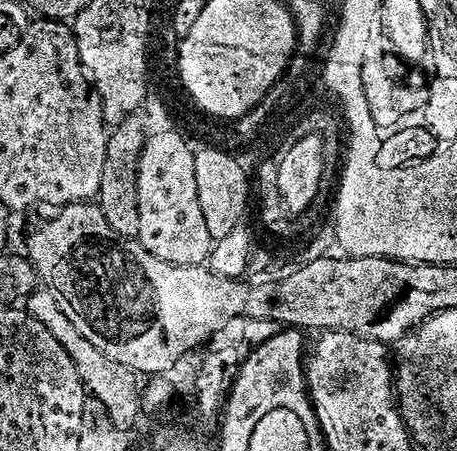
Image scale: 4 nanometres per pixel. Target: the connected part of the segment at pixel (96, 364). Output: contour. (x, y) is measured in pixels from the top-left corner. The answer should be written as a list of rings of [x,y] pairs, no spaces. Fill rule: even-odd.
[[[49,290],[31,292],[29,296],[25,297],[24,308],[32,318],[36,318],[36,322],[44,322],[44,326],[48,326],[52,338],[56,338],[56,342],[60,342],[60,346],[64,346],[64,350],[68,350],[68,358],[72,358],[87,393],[95,396],[100,402],[104,402],[112,422],[117,428],[127,430],[126,428],[132,427],[138,420],[138,414],[140,415],[143,411],[140,399],[140,381],[138,382],[139,377],[134,371],[128,366],[120,366],[120,362],[112,362],[112,358],[108,358],[108,354],[96,350],[96,346],[92,346],[92,342],[88,342],[88,338],[84,338],[84,334],[80,334],[80,330],[76,330],[76,326],[72,326],[72,322],[68,322],[68,318],[64,318],[64,310],[60,310],[58,298],[53,292]]]

